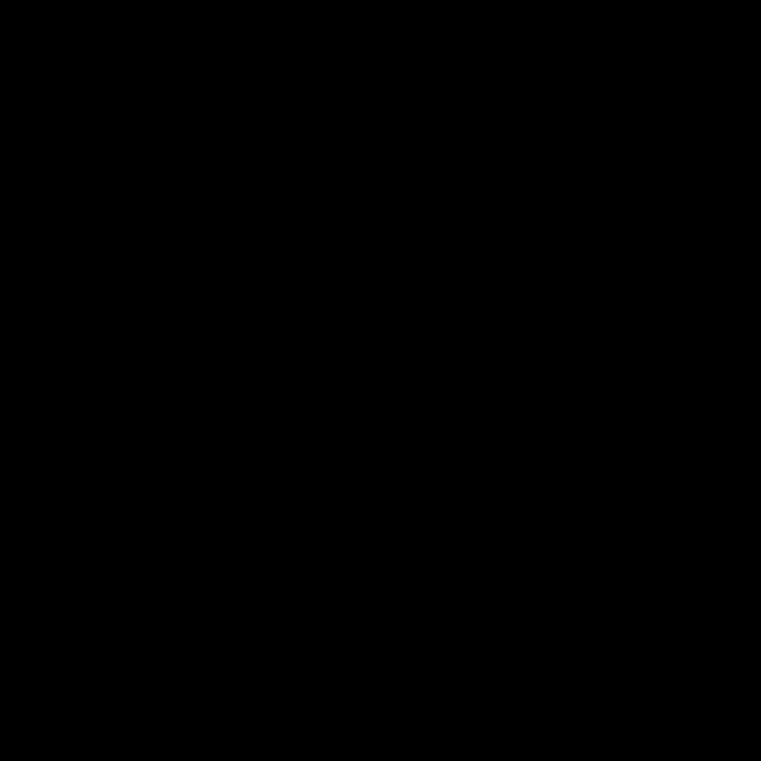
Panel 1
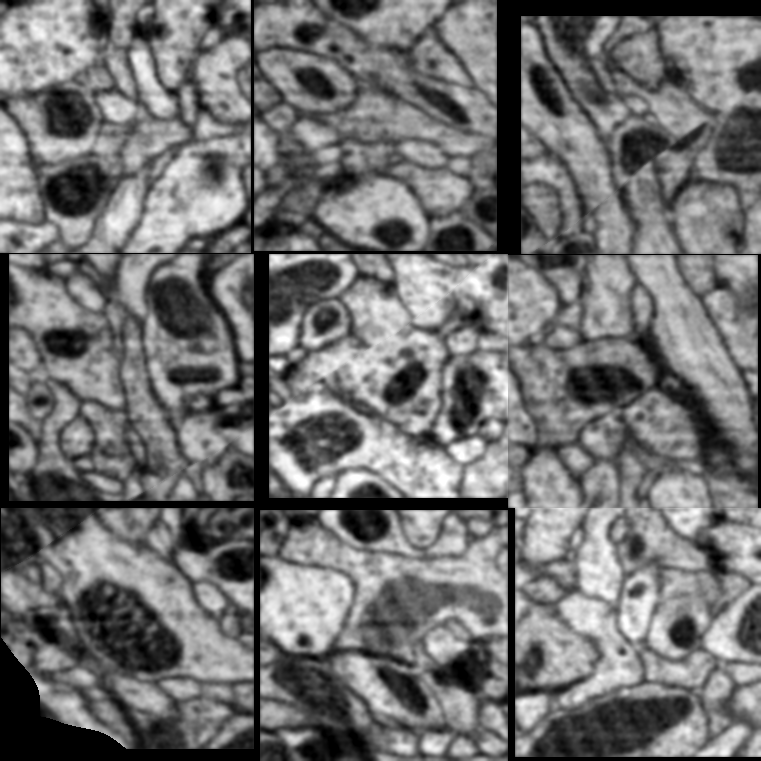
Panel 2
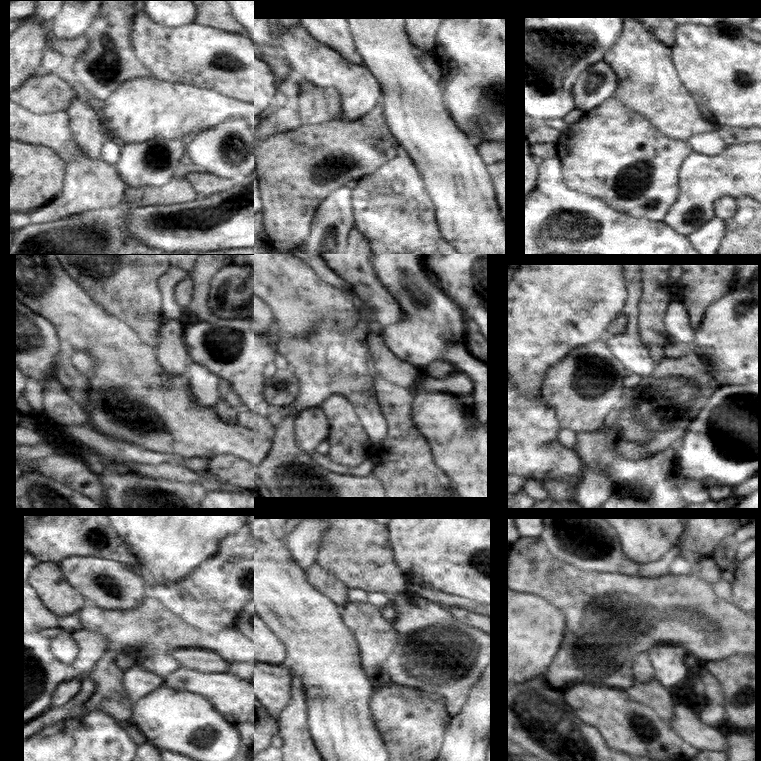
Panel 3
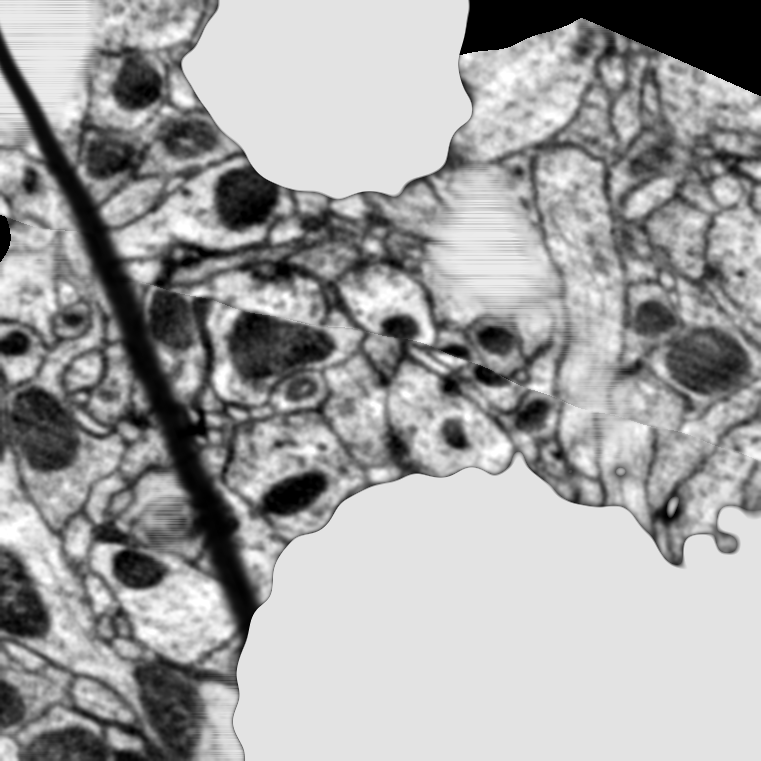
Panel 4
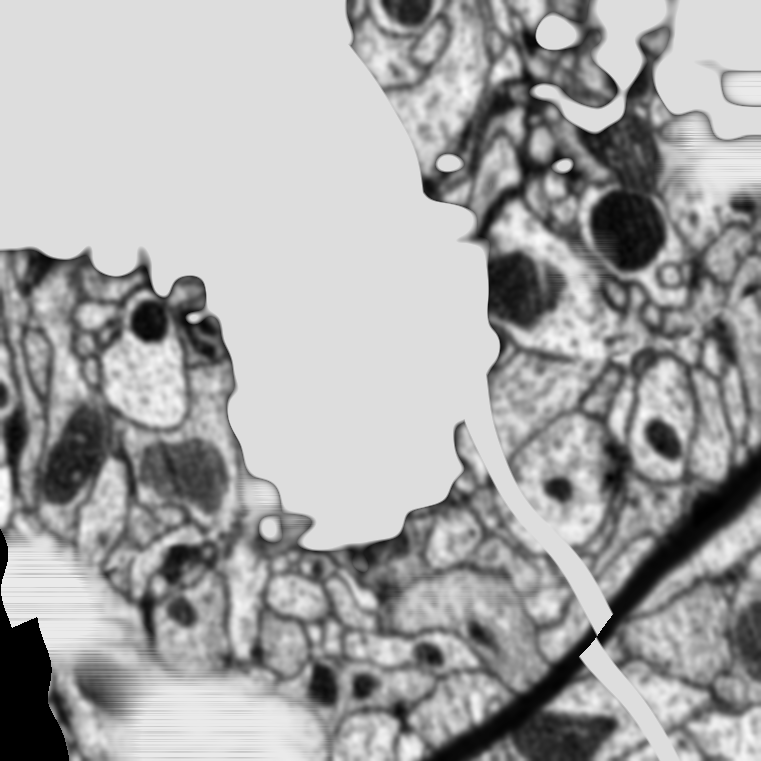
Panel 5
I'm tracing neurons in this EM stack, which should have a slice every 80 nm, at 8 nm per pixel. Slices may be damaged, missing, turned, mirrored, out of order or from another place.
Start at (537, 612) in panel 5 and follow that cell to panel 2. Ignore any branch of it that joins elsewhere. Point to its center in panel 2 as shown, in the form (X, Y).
(607, 302)

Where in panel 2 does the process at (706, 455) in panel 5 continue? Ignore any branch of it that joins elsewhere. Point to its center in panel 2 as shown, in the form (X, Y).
(441, 193)

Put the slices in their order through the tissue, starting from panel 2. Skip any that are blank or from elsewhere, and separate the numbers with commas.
2, 4, 3, 5

